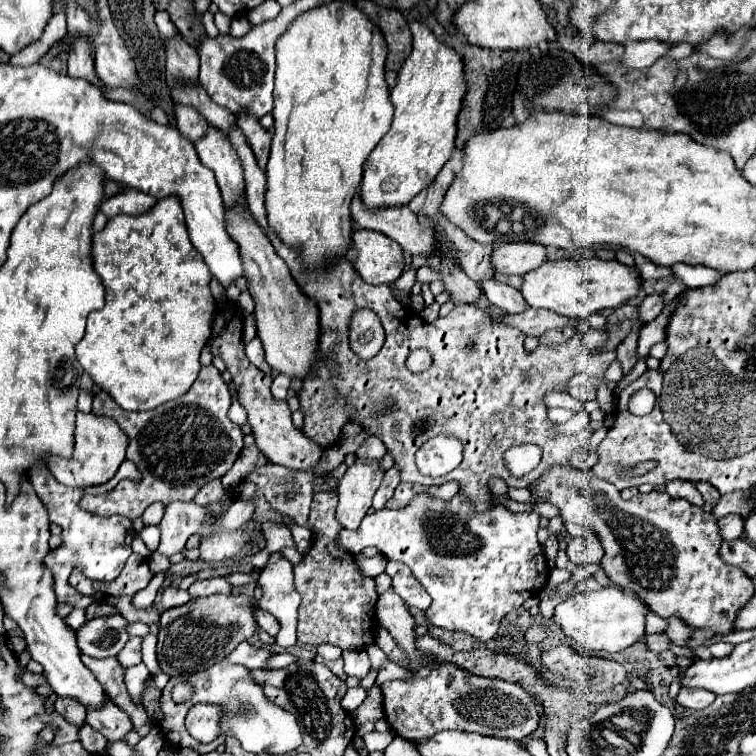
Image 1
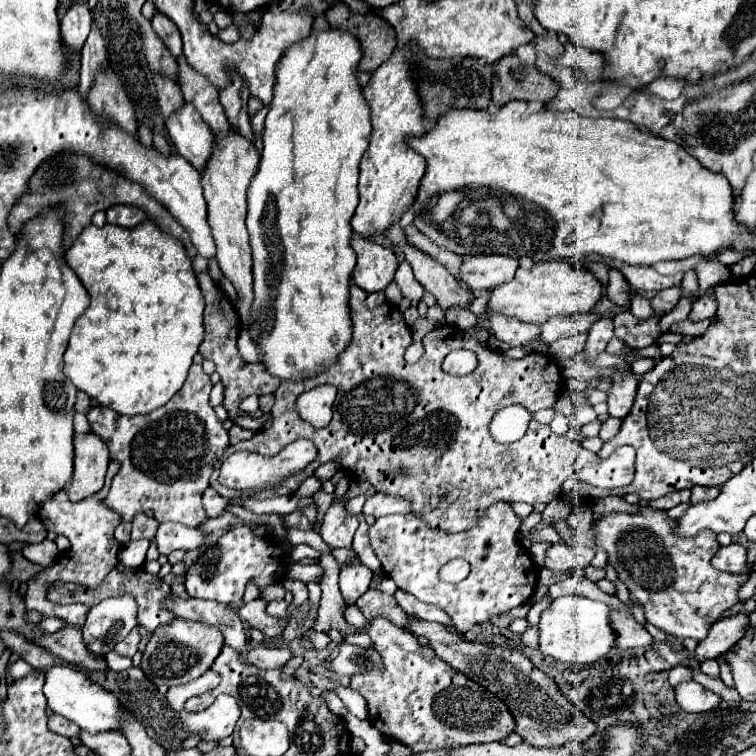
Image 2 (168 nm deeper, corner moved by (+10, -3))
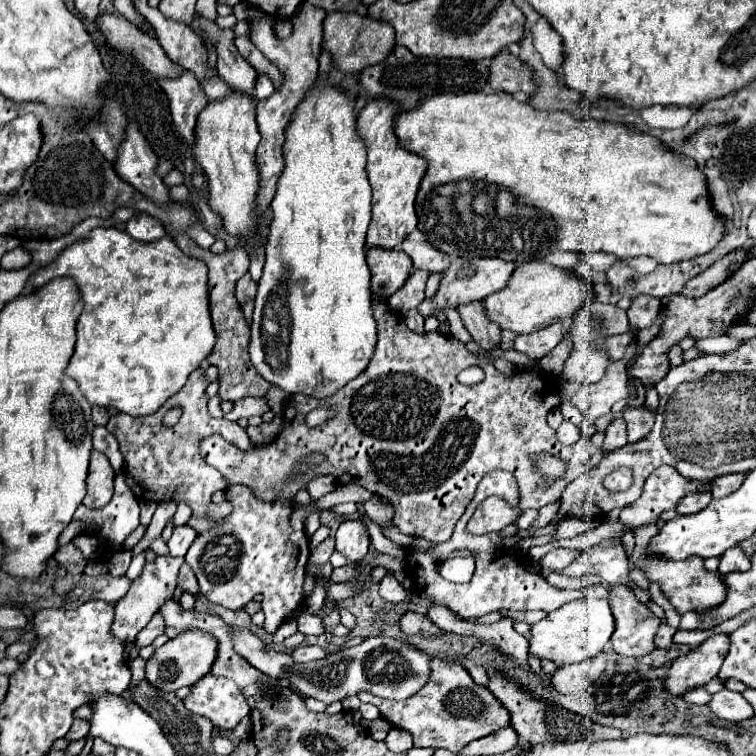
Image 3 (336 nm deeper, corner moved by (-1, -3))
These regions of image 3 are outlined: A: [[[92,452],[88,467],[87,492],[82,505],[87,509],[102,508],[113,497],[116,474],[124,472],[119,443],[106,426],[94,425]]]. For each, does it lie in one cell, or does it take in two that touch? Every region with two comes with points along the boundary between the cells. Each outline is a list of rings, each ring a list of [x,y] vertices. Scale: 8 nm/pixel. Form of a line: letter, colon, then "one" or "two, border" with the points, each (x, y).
A: two, border (93, 449), (100, 451), (108, 459), (116, 473)

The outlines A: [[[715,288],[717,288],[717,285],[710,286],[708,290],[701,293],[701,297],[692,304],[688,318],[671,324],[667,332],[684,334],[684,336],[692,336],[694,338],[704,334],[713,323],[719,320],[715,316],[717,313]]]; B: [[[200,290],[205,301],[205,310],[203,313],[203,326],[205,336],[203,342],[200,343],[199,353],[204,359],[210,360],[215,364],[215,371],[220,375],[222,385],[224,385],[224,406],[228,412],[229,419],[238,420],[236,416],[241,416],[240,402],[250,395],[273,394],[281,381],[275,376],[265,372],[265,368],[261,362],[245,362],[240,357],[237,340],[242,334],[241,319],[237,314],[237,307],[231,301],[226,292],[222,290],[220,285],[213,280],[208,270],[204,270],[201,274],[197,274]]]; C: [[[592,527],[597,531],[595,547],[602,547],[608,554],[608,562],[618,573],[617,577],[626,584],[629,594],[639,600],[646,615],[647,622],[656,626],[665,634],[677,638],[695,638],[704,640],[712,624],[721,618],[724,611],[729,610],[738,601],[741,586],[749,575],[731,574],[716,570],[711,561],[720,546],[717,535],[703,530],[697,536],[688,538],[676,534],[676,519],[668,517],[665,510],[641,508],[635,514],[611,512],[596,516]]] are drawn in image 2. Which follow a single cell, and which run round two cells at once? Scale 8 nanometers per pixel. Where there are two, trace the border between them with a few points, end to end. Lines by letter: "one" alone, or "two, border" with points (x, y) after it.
A: two, border (714, 316), (695, 322), (687, 319)
B: one
C: one

